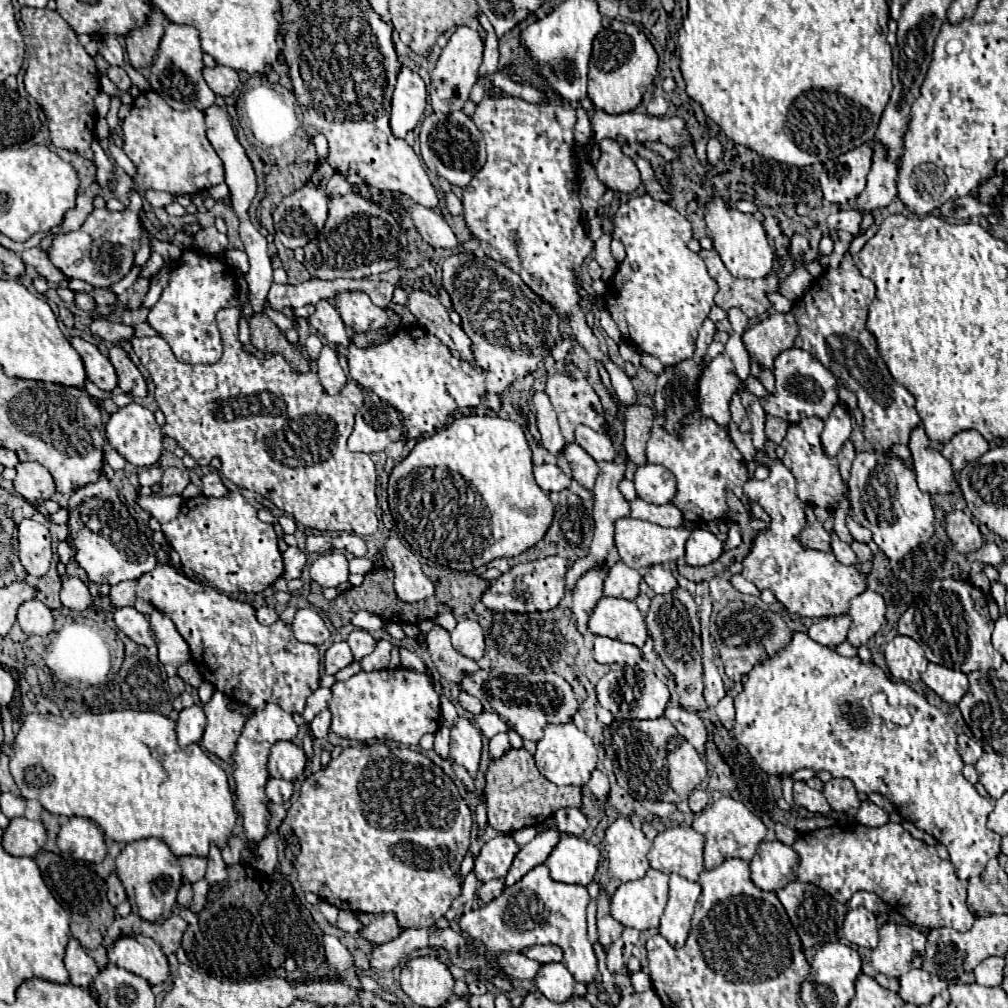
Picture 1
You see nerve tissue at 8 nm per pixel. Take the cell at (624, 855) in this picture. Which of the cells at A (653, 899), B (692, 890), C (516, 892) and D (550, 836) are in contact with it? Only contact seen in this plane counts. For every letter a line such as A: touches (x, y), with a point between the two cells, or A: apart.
A: touches (637, 878)
B: apart
C: apart
D: apart

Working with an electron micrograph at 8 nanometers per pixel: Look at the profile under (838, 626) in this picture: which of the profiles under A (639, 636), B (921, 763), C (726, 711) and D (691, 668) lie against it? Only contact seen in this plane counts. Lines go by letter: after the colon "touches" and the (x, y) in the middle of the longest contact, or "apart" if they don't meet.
A: apart
B: touches (816, 640)
C: apart
D: apart

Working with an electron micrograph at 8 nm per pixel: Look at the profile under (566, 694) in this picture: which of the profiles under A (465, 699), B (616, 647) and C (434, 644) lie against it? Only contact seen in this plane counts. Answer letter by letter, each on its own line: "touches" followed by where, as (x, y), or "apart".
A: touches (474, 696)
B: apart
C: touches (468, 673)

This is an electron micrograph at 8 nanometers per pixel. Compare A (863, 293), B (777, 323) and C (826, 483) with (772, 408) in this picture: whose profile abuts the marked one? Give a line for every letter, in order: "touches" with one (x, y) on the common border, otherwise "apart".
A: touches (820, 362)
B: touches (778, 355)
C: touches (808, 417)

